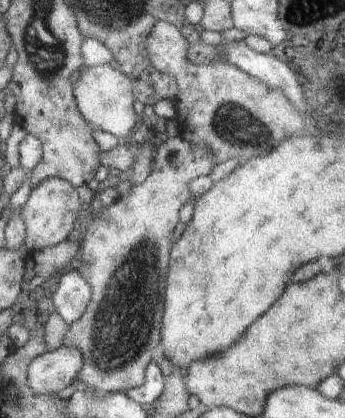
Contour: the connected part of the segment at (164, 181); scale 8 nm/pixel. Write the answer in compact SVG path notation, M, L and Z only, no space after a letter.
M180 134L163 139L163 144L154 149L154 159L150 177L133 185L127 196L119 196L113 204L101 206L95 217L92 214L83 232L81 265L77 270L91 286L91 300L81 318L70 325L62 346L75 346L83 356L83 368L79 370L75 383L104 394L126 391L144 383L146 366L152 361L153 350L160 345L163 292L175 226L180 221L179 212L185 202L192 200L189 182L209 176L214 167L213 154L205 144L193 144L181 138Z

